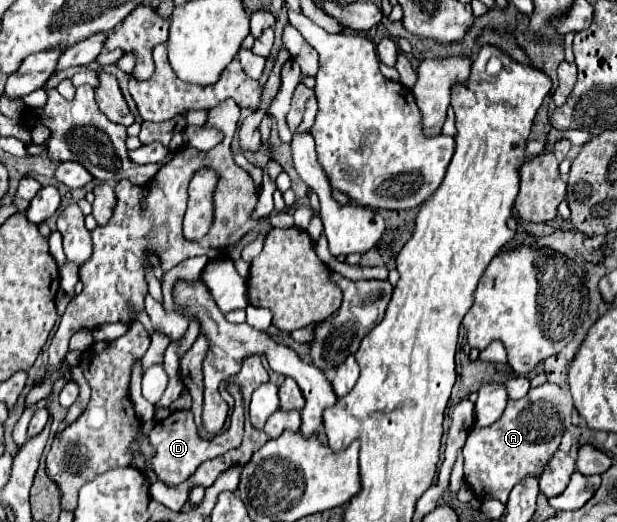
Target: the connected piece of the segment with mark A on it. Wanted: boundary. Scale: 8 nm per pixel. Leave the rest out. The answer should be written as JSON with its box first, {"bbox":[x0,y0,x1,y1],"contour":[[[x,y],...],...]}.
{"bbox":[462,383,564,503],"contour":[[[544,383],[544,385],[536,387],[536,389],[530,389],[528,395],[518,399],[518,401],[508,399],[506,409],[504,409],[502,417],[496,423],[486,425],[486,427],[474,427],[472,433],[468,435],[468,441],[466,441],[466,445],[462,449],[462,455],[464,455],[464,481],[468,483],[468,487],[476,493],[476,497],[480,501],[498,499],[498,501],[506,503],[508,493],[512,491],[514,485],[524,481],[528,475],[542,475],[548,461],[552,459],[552,455],[560,447],[562,433],[564,433],[564,421],[562,421],[560,387],[558,385]]]}

